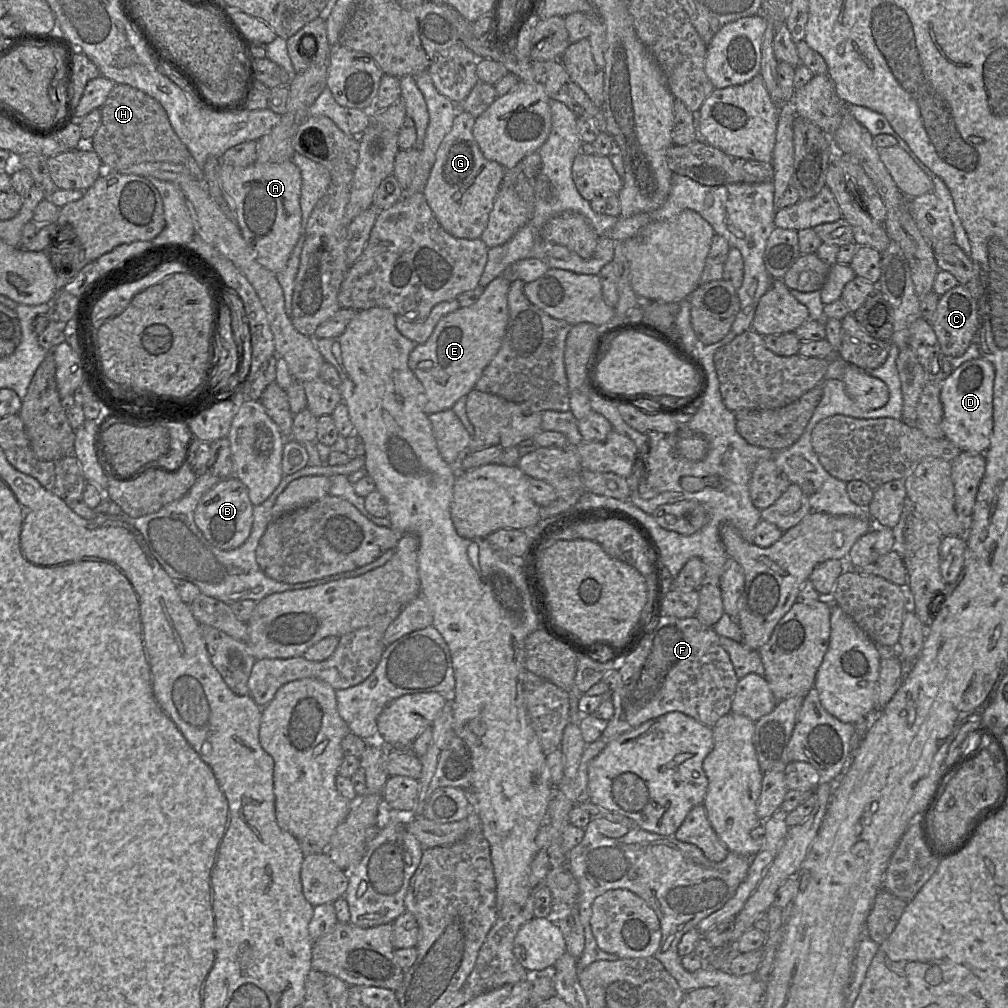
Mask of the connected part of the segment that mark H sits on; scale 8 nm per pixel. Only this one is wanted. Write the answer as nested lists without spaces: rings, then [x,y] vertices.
[[[115,84],[101,111],[101,123],[89,142],[100,157],[105,170],[124,170],[141,162],[184,164],[190,156],[188,148],[173,130],[161,104],[141,90],[127,84]]]

